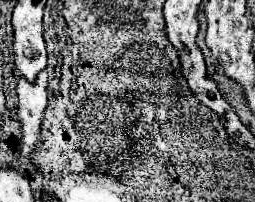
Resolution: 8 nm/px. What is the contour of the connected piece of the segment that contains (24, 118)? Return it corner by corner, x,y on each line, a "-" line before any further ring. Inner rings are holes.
40,72
38,80
28,82
26,78
18,78
16,82
16,94
18,94
18,106
16,114
20,120
20,152
22,156
30,158
30,154
36,148
36,140
40,134
40,124
44,118
44,108
48,106
48,96
46,96
46,84
48,84
48,74

